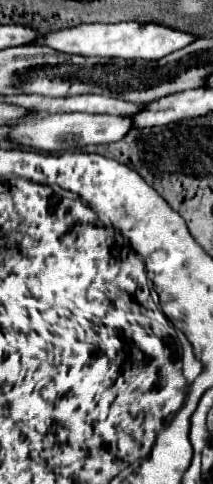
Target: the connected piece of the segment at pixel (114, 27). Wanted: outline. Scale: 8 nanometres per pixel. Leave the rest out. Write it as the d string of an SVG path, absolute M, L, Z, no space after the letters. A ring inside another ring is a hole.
M119 22L119 24L81 24L75 28L49 32L49 34L45 34L45 40L37 40L35 44L49 44L51 48L57 48L61 52L81 54L81 56L159 60L161 56L167 56L169 52L181 50L195 40L197 40L197 36L169 28L169 26L141 24L141 22Z

